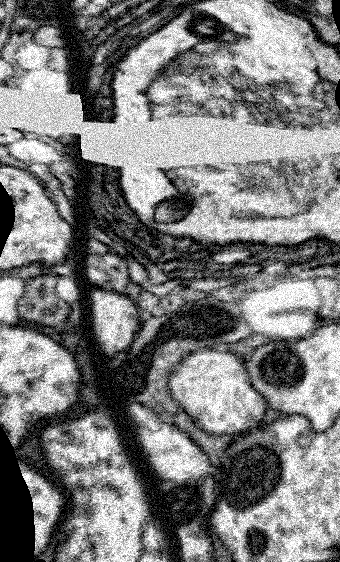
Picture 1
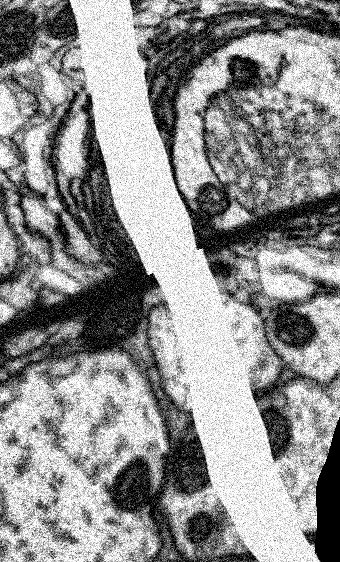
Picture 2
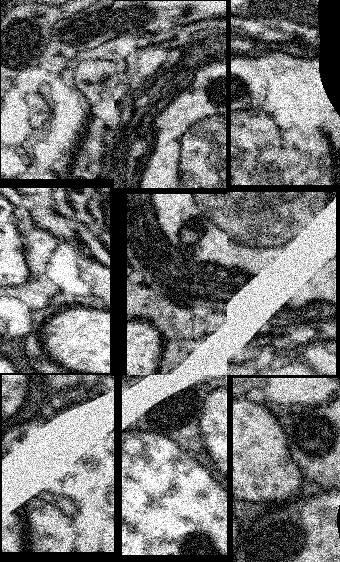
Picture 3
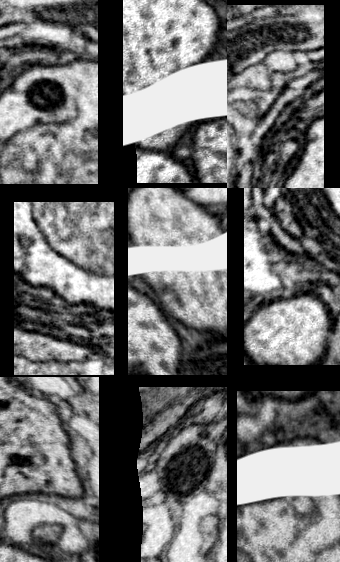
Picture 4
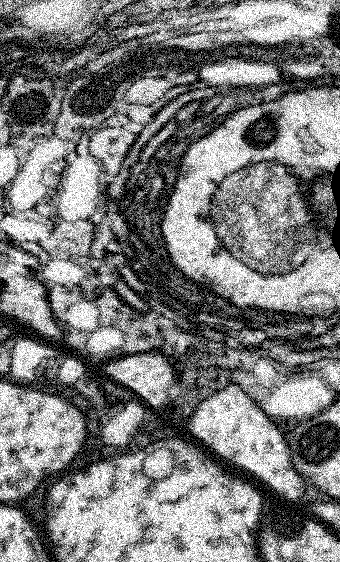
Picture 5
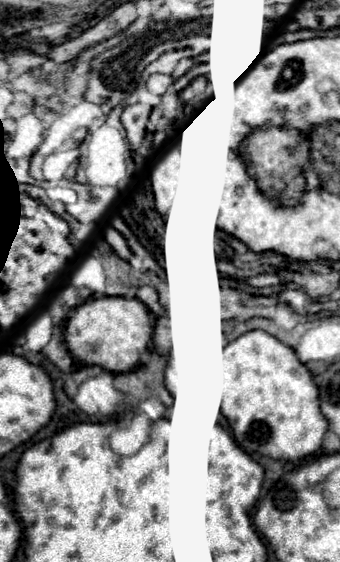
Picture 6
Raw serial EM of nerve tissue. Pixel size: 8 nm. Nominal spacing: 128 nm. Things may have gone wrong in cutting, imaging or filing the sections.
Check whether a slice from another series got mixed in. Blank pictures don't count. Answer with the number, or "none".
none

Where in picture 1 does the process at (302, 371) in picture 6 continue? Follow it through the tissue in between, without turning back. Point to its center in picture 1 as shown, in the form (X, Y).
(210, 386)

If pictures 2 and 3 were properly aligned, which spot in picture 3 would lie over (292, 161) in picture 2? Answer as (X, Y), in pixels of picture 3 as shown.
(279, 179)

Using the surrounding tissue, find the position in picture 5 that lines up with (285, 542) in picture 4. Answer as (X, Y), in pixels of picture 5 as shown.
(136, 494)

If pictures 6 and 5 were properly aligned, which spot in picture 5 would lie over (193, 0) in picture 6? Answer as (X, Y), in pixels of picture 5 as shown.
(191, 31)

